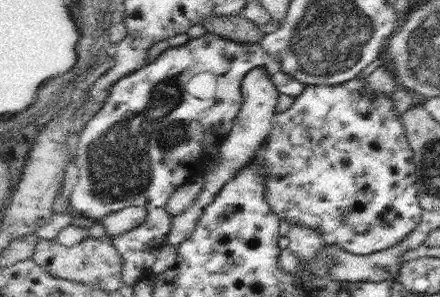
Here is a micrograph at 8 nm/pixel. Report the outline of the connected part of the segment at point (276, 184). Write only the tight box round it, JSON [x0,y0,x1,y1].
[253,78,424,255]

